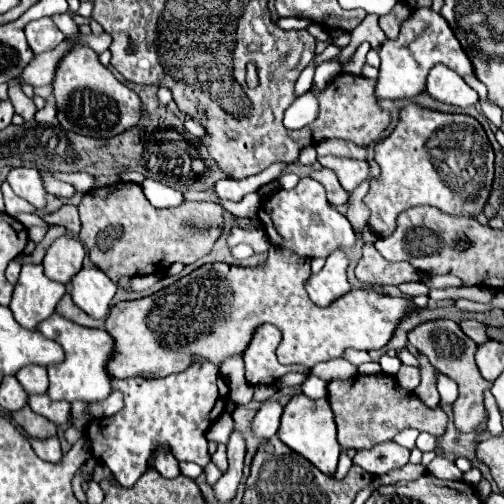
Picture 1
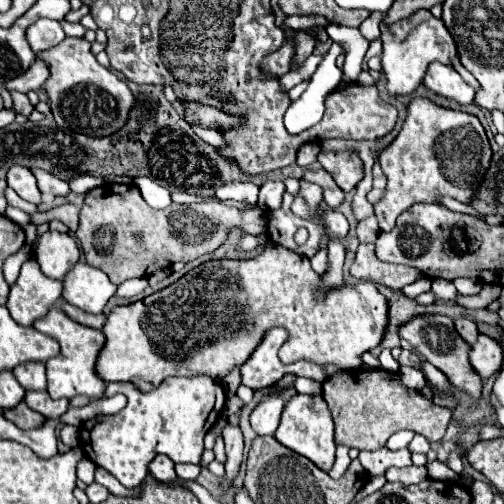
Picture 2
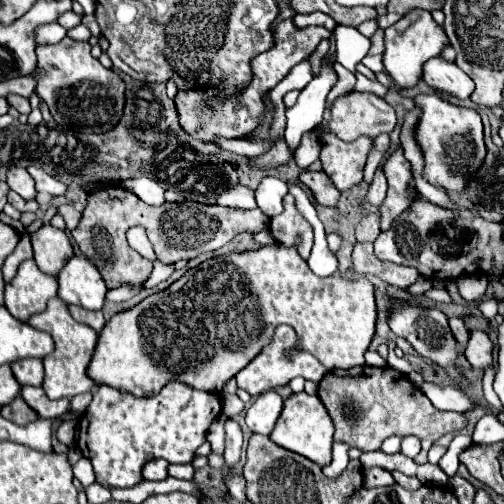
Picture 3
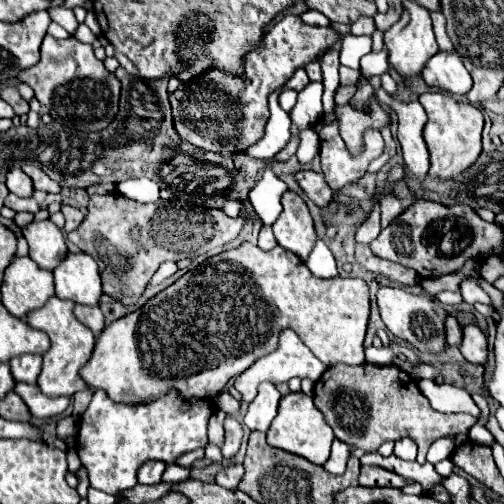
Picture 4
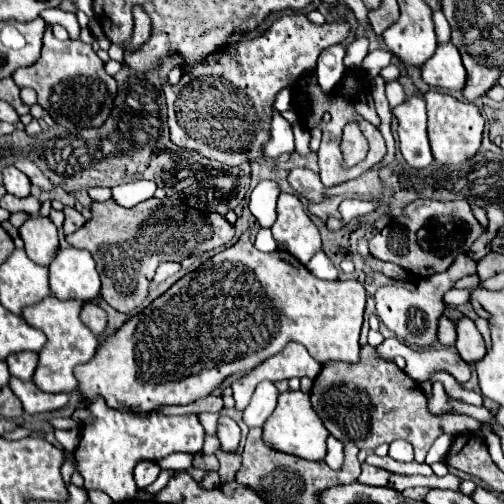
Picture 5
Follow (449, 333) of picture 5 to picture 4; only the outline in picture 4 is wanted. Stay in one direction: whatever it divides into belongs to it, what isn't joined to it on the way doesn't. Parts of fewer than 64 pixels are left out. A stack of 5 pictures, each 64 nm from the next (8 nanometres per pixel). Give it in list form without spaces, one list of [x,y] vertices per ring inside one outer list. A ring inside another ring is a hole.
[[[446,316],[444,326],[446,326],[446,344],[448,346],[458,346],[460,344],[460,324],[456,322],[456,318]]]

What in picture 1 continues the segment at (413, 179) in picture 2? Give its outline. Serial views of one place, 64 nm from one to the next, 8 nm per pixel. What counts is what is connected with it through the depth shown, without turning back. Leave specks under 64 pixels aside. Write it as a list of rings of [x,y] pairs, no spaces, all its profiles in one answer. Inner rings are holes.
[[[408,104],[400,110],[400,122],[396,130],[374,146],[374,160],[380,164],[380,178],[370,180],[370,192],[364,202],[370,208],[370,226],[378,236],[388,236],[396,228],[396,216],[412,206],[428,204],[448,214],[476,216],[482,212],[494,178],[494,150],[482,124],[466,114],[444,114],[420,104]]]

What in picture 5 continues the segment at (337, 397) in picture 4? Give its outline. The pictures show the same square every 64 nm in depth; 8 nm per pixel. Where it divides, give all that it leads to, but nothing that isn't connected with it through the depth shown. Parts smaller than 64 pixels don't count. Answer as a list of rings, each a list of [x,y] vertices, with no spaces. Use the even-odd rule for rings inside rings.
[[[370,344],[360,348],[360,360],[356,364],[322,364],[322,370],[314,378],[314,386],[310,390],[310,402],[326,430],[340,442],[354,442],[358,448],[374,450],[380,444],[390,444],[392,440],[402,438],[412,444],[414,458],[418,463],[425,462],[432,442],[440,434],[472,432],[480,426],[480,422],[465,414],[430,414],[422,388],[394,362],[384,358],[380,360]]]

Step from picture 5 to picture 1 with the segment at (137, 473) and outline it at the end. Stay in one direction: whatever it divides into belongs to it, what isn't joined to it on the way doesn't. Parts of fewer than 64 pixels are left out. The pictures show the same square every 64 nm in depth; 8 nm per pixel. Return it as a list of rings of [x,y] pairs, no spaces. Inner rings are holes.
[[[166,452],[156,454],[156,458],[152,460],[152,468],[154,468],[160,476],[164,476],[164,478],[176,478],[176,476],[180,476],[178,460],[176,460],[172,454],[166,454]]]

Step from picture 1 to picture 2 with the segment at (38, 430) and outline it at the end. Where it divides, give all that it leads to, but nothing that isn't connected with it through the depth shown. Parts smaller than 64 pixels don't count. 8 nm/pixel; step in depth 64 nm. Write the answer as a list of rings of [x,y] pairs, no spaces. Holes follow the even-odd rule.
[[[24,402],[16,404],[16,408],[4,410],[4,418],[8,418],[10,422],[14,422],[18,428],[24,428],[24,430],[36,428],[36,426],[40,426],[44,422],[44,416],[40,416],[38,412],[28,408]]]

